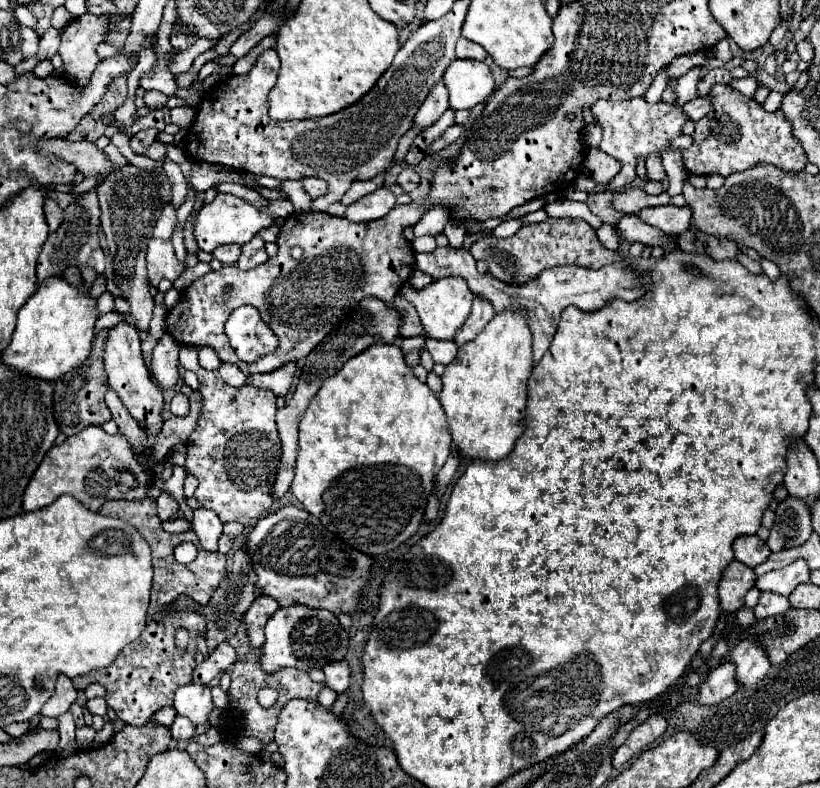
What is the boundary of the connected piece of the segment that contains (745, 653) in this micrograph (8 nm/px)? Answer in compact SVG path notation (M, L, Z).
M753 638L741 640L731 656L737 666L737 682L743 688L753 688L765 678L769 670L769 658L765 656L761 644L757 644Z

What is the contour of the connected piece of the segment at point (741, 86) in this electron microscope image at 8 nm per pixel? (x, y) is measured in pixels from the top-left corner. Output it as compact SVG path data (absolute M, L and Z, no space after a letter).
M751 74L749 78L741 78L741 80L737 78L737 80L731 82L729 86L735 88L735 90L739 90L741 94L753 98L753 94L755 94L755 90L757 90L757 78L755 78L755 74Z

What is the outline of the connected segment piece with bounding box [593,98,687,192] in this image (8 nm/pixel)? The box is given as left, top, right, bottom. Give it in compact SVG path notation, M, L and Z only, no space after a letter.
M631 98L629 102L599 100L593 106L593 116L603 128L603 140L597 148L623 164L621 172L607 184L607 190L611 192L619 192L635 180L637 156L649 156L651 152L667 150L669 142L681 134L681 126L687 122L683 110L677 104L647 104L643 98Z

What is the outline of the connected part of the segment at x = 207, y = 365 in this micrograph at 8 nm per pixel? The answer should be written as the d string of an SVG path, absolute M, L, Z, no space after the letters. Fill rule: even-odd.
M203 346L203 348L197 348L197 352L199 352L199 364L201 364L201 368L205 368L205 370L217 370L221 366L221 360L219 360L219 356L217 356L217 352L213 348Z

